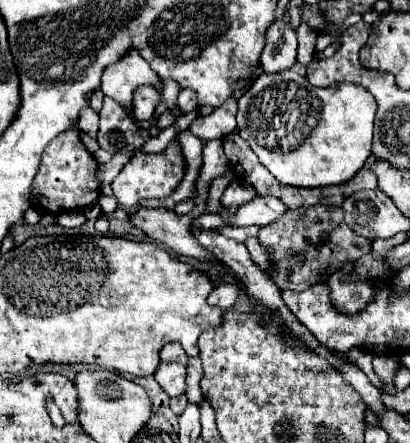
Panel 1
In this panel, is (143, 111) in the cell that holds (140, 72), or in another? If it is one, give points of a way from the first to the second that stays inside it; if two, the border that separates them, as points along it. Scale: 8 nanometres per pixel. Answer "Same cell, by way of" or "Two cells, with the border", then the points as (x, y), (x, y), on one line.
Two cells, with the border (133, 109), (134, 93), (136, 93), (138, 87), (149, 85), (153, 86), (153, 88), (157, 89), (158, 91), (162, 91)

